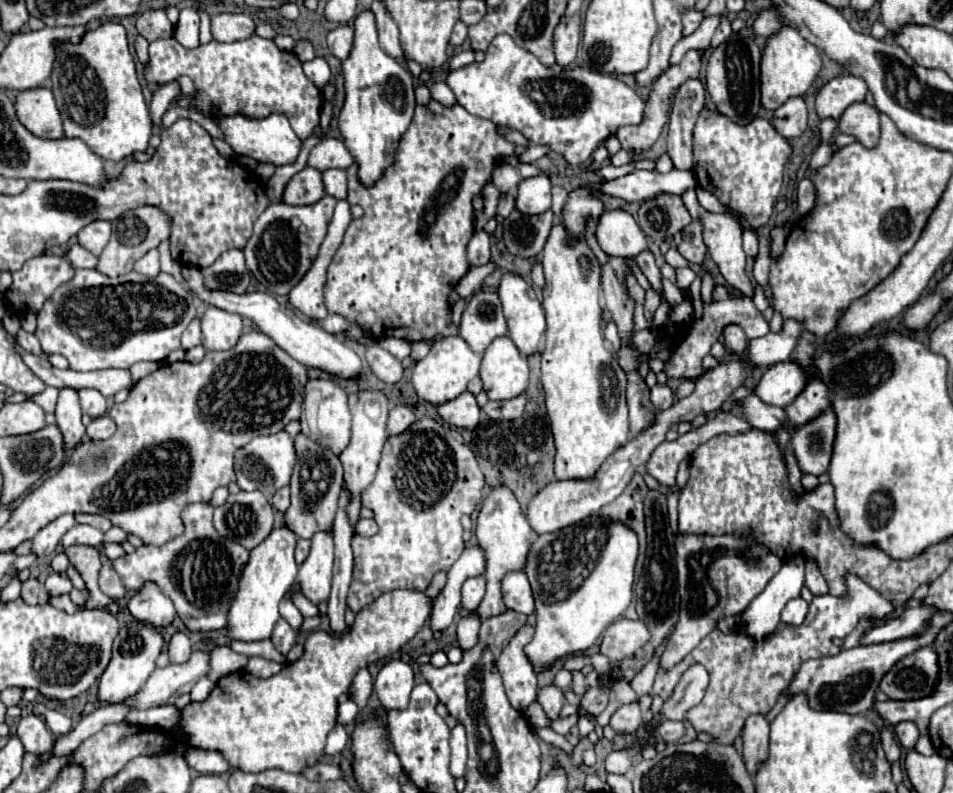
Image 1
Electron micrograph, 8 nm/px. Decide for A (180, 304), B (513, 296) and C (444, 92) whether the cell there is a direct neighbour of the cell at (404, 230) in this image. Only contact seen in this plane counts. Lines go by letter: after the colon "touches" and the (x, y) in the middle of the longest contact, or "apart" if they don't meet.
A: apart
B: apart
C: touches (443, 104)

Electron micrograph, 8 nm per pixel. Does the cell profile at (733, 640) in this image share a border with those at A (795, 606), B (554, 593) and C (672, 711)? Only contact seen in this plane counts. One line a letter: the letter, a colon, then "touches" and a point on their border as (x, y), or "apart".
A: touches (799, 624)
B: apart
C: touches (704, 691)

